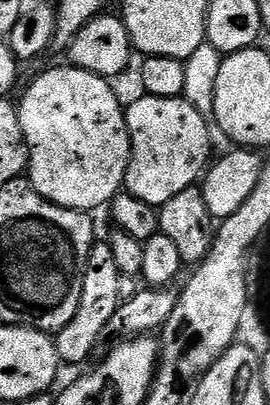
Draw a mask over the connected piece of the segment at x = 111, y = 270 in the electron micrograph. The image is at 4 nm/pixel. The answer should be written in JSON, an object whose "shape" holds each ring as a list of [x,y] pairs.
{"shape":[[[96,242],[91,245],[89,258],[85,262],[83,271],[83,285],[81,286],[81,302],[77,306],[77,314],[73,314],[73,322],[65,326],[54,337],[55,349],[59,352],[59,359],[64,365],[79,364],[91,356],[91,351],[101,344],[101,329],[109,323],[109,318],[119,308],[119,283],[121,277],[117,270],[117,262],[113,258],[110,243]]]}

